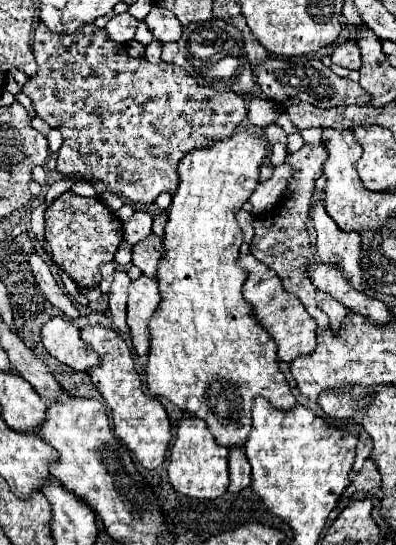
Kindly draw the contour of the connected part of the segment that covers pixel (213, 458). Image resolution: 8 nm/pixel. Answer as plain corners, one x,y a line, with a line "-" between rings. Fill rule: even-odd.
184,418
176,430
176,442
168,458
168,478
176,492
198,500
212,500
222,496
230,484
228,448
216,444
214,436
200,418

